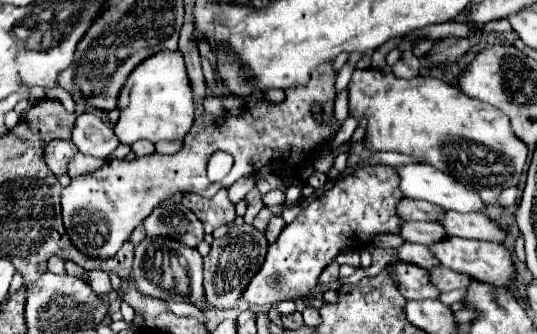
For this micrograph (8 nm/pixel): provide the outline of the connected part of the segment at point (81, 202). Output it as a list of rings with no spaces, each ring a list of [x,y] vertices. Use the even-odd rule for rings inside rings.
[[[327,62],[325,66],[311,72],[309,84],[285,90],[285,100],[281,104],[261,100],[249,102],[241,116],[227,114],[219,120],[203,116],[193,124],[193,128],[185,136],[183,148],[173,156],[151,154],[135,158],[133,162],[111,160],[89,176],[73,178],[61,194],[63,224],[69,240],[81,254],[89,258],[113,258],[113,254],[117,254],[123,242],[129,240],[131,232],[151,214],[151,210],[175,192],[195,192],[205,198],[215,196],[219,188],[229,188],[239,178],[257,174],[273,158],[281,158],[285,162],[285,170],[297,174],[307,154],[323,146],[337,130],[321,126],[311,112],[311,108],[319,104],[323,118],[331,120],[335,100],[333,84],[333,66],[331,62]],[[217,150],[231,154],[235,158],[235,164],[223,182],[209,182],[205,168],[209,156]]]

